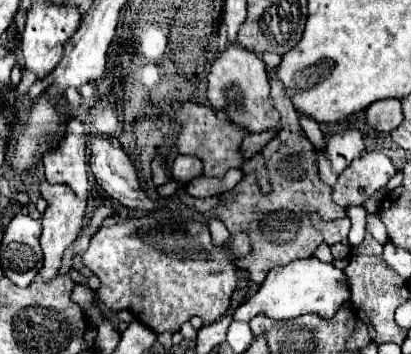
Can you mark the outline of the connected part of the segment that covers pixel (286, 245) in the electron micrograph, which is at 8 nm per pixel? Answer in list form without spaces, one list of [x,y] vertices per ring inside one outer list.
[[[269,80],[269,82],[271,82],[273,104],[281,114],[281,132],[263,148],[273,192],[267,196],[261,194],[253,174],[243,176],[243,180],[233,190],[223,192],[221,196],[193,198],[183,188],[177,190],[177,196],[187,208],[199,212],[207,220],[211,216],[219,218],[227,226],[231,236],[235,236],[237,232],[249,234],[251,252],[245,256],[235,256],[235,264],[239,270],[249,272],[249,278],[255,284],[261,284],[267,272],[275,266],[287,266],[293,260],[313,256],[317,246],[323,242],[323,234],[311,224],[313,212],[319,214],[325,222],[347,216],[345,208],[333,202],[331,186],[323,184],[319,178],[317,154],[299,126],[299,118],[295,114],[295,108],[291,108],[291,100],[283,94],[281,82],[279,80]]]

